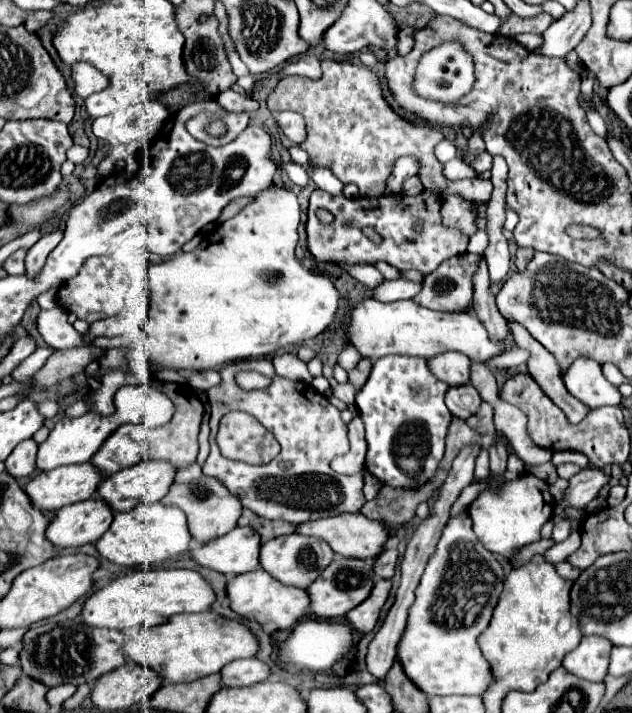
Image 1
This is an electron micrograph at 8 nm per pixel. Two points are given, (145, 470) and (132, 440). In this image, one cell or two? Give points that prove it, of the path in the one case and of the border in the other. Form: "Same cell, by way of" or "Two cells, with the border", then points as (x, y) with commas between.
Two cells, with the border (103, 478), (126, 469), (126, 467), (133, 467), (136, 463), (143, 460), (165, 461), (172, 465), (175, 472)

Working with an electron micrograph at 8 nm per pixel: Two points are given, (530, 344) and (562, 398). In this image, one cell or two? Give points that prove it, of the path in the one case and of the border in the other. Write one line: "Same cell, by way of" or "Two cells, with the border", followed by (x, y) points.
Same cell, by way of (542, 372)

